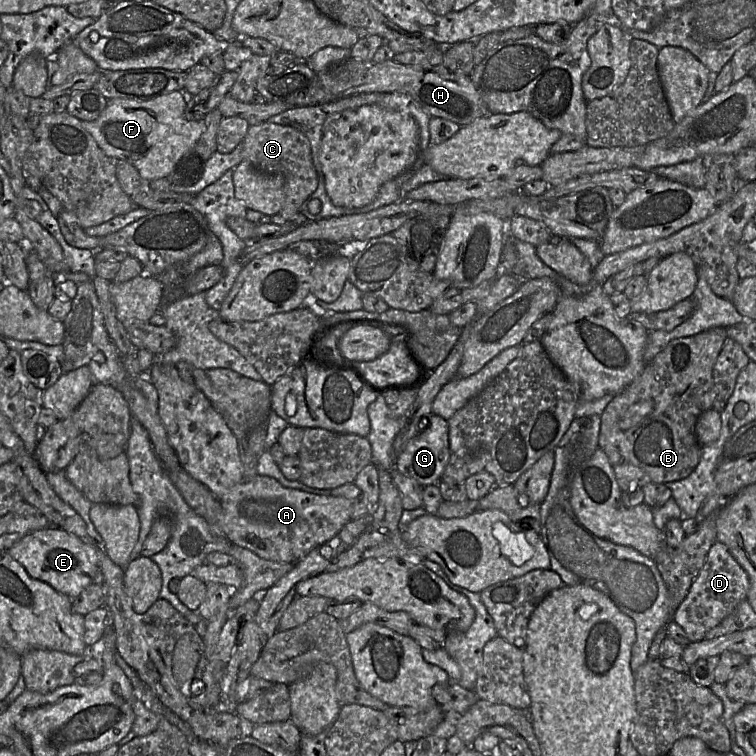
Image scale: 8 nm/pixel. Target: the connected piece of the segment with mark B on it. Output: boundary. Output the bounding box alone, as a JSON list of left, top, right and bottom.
[599,327,727,484]

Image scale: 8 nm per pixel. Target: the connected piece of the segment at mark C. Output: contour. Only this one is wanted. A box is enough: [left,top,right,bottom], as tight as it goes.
[242,122,318,222]

